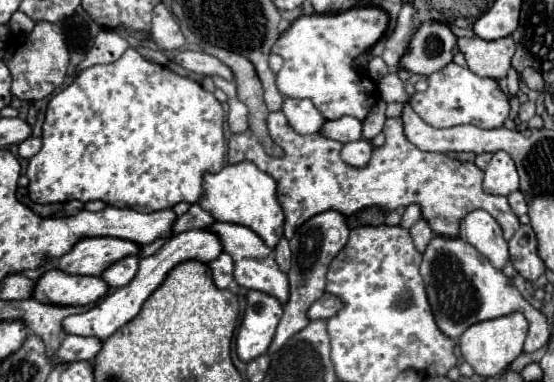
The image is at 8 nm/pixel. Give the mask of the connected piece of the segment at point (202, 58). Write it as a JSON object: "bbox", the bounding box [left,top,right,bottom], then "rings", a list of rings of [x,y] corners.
{"bbox":[173,51,233,79],"rings":[[[179,51],[173,61],[193,73],[201,75],[221,75],[225,79],[233,79],[233,73],[227,65],[223,65],[217,57],[205,53],[205,51]]]}

